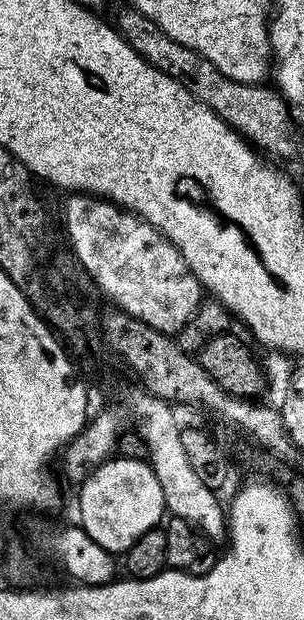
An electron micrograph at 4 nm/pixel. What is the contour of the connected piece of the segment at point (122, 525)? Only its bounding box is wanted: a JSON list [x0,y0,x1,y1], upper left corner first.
[78,456,167,556]

